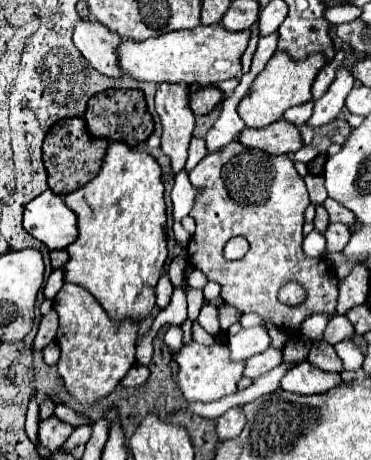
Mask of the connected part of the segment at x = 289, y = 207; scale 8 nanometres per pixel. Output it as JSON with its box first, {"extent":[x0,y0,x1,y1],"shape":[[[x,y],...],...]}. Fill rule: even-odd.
{"extent":[188,141,338,335],"shape":[[[238,141],[228,143],[224,149],[206,155],[192,171],[190,171],[190,183],[198,191],[194,199],[194,207],[190,211],[190,217],[196,221],[196,231],[188,243],[188,261],[194,269],[200,269],[206,273],[208,281],[216,281],[222,291],[220,297],[226,305],[236,307],[240,313],[256,313],[264,321],[276,325],[278,329],[298,335],[300,325],[306,317],[324,313],[324,315],[334,315],[336,313],[336,299],[338,299],[338,281],[334,275],[334,269],[326,257],[308,257],[302,251],[302,225],[304,225],[304,209],[308,207],[308,191],[294,169],[294,163],[290,161],[288,155],[268,155],[260,149],[250,149],[244,147]],[[258,193],[268,193],[264,203],[252,203],[258,201]],[[242,235],[250,243],[250,251],[238,259],[238,261],[228,261],[224,259],[222,251],[224,245],[230,237]],[[296,281],[306,287],[306,301],[302,307],[288,307],[278,301],[278,289],[288,283]]]}

